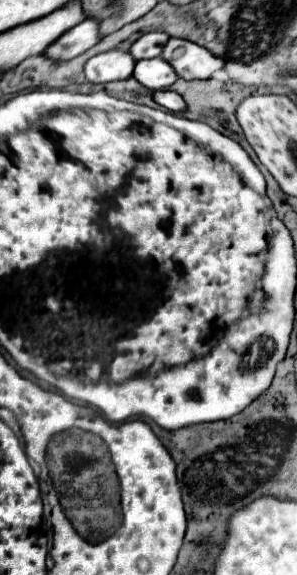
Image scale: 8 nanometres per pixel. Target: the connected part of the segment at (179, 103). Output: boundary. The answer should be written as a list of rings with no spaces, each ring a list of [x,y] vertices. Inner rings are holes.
[[[163,89],[163,91],[155,91],[155,101],[173,111],[173,113],[183,113],[185,111],[185,101],[181,99],[181,95],[177,95],[175,91],[169,91],[169,89]]]

